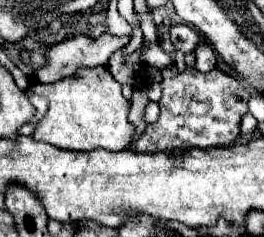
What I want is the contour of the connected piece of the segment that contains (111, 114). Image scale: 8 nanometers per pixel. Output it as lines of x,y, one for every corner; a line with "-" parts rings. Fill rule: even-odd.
107,66
81,68
69,78
53,84
33,84
29,90
49,100
49,110
33,132
33,138
41,142
63,150
89,152
95,148
125,150
133,140
135,126
127,118
131,104
121,94
121,84
111,76

